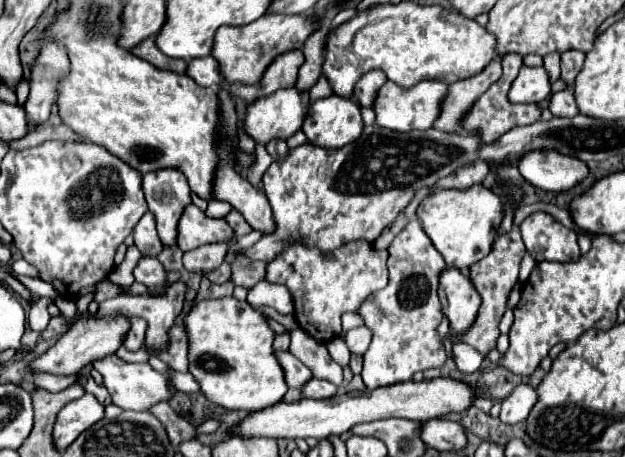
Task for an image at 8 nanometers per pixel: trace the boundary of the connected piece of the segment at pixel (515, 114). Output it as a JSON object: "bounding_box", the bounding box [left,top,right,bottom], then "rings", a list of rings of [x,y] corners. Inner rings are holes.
{"bounding_box":[462,53,542,141],"rings":[[[506,53],[502,57],[502,67],[504,67],[502,77],[478,101],[474,101],[474,105],[466,111],[466,117],[462,117],[464,131],[477,133],[484,141],[494,141],[502,133],[512,129],[514,125],[518,125],[518,123],[534,123],[542,115],[542,109],[540,109],[538,103],[510,103],[508,101],[508,89],[510,89],[512,81],[516,79],[516,75],[518,75],[518,71],[522,67],[522,57],[518,57],[518,53]]]}

